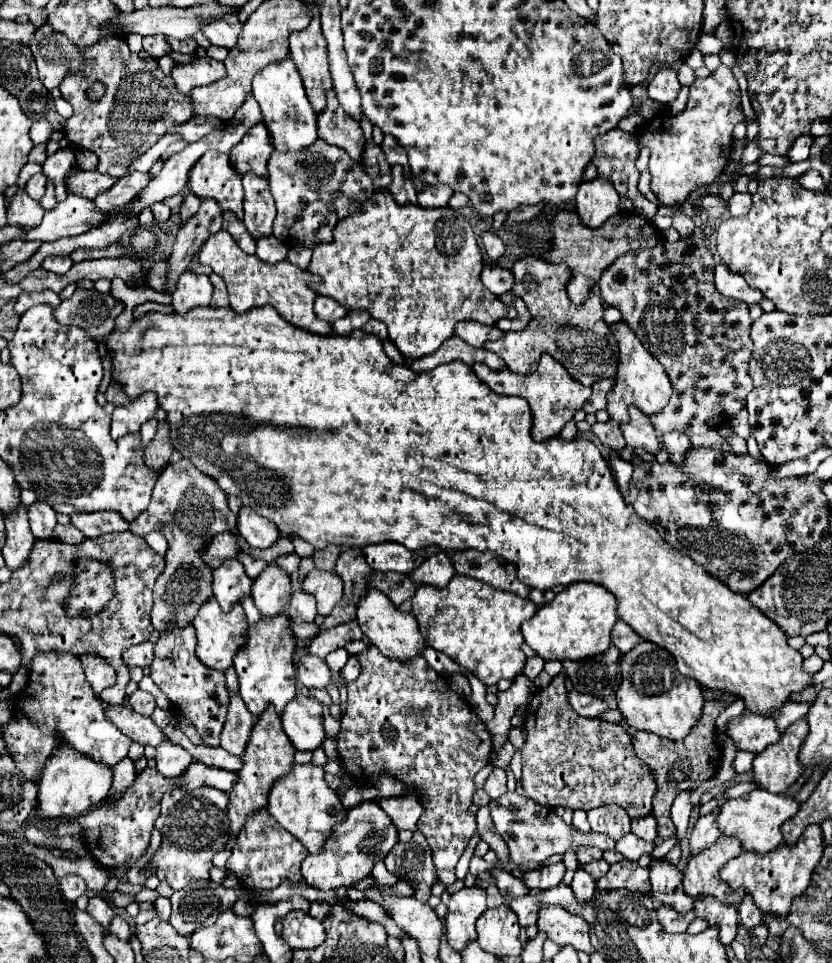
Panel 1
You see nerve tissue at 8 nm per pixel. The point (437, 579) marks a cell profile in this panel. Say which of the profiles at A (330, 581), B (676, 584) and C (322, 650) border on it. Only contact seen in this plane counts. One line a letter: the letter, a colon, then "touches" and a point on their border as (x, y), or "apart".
A: apart
B: touches (442, 550)
C: apart

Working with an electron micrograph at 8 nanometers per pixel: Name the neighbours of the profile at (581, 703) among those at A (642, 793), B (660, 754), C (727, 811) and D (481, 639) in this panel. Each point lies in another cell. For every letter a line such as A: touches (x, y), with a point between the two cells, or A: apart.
A: touches (575, 711)
B: apart
C: apart
D: apart

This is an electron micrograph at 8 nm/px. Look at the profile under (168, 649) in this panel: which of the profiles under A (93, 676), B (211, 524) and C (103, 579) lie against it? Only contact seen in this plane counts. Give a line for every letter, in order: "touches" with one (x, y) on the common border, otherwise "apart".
A: apart
B: touches (175, 626)
C: apart

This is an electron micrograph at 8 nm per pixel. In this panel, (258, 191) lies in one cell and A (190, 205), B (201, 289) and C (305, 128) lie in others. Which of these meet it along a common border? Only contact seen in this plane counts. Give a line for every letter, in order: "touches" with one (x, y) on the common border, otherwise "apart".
A: apart
B: apart
C: apart

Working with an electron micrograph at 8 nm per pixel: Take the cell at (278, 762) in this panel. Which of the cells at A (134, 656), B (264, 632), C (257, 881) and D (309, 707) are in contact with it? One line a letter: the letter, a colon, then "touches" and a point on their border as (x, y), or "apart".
A: apart
B: touches (267, 708)
C: touches (247, 816)
D: touches (286, 733)

